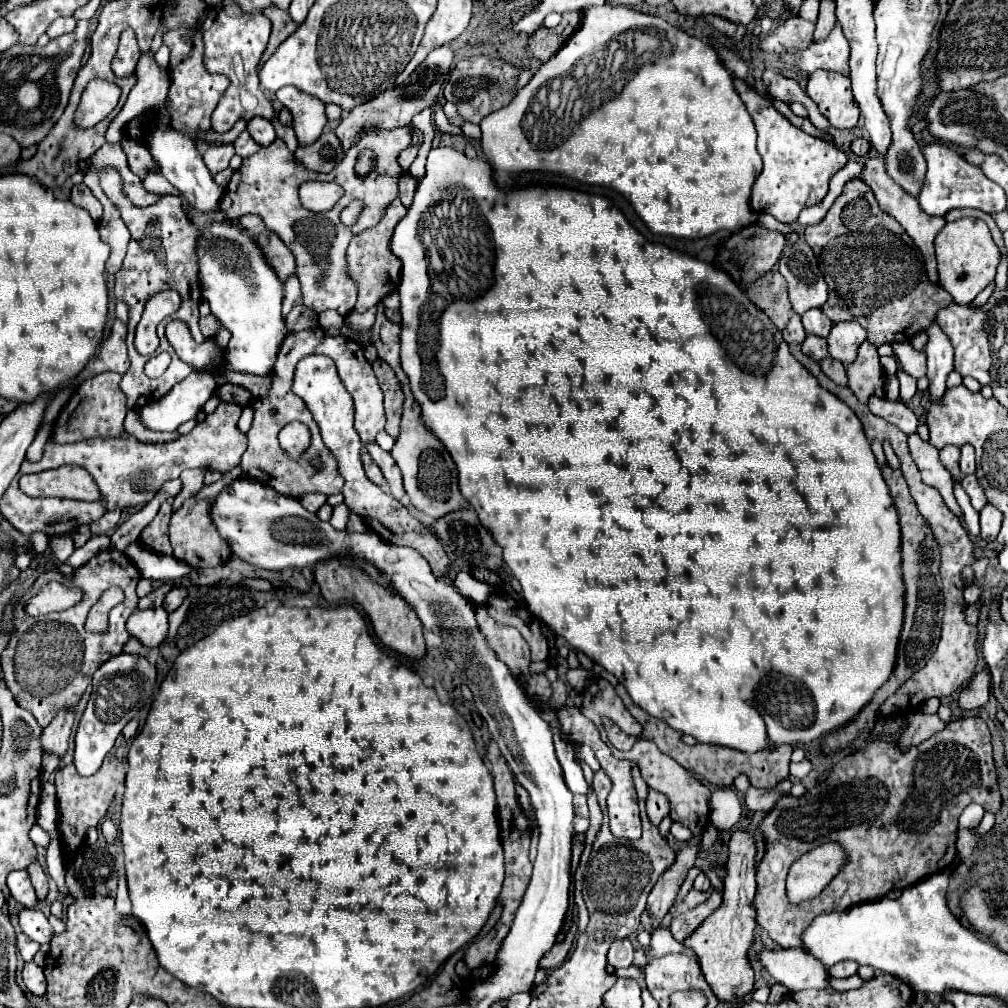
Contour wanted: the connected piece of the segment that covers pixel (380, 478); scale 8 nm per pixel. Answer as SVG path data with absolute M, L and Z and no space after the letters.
M363 452L363 454L361 454L361 458L363 458L363 468L365 468L365 474L367 474L367 478L369 478L371 482L375 482L377 486L385 488L385 486L387 486L387 480L385 480L385 476L381 474L379 466L377 466L377 464L371 460L371 456L369 456L367 452Z

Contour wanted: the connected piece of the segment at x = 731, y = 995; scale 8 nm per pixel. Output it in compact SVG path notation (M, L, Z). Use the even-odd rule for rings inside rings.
M733 832L731 842L729 842L723 904L683 942L685 947L695 952L701 972L719 1002L735 1004L737 998L743 998L753 990L755 978L753 978L753 970L747 958L747 950L753 942L753 932L755 932L755 912L753 912L753 896L757 890L755 854L757 850L755 850L753 834Z

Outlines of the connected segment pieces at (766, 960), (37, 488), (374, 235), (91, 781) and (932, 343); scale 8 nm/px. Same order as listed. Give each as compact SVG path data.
M761 948L757 950L757 962L775 982L787 986L791 992L827 988L827 968L799 948Z
M65 464L53 470L43 470L21 476L19 486L25 494L34 498L60 497L77 500L101 500L95 480L87 476L87 470L75 464Z
M393 200L383 216L383 220L375 226L369 228L361 234L357 234L347 250L347 260L349 260L349 274L353 276L353 280L359 286L359 296L357 296L357 304L355 304L355 312L365 312L367 308L375 306L377 302L381 302L387 294L391 294L397 286L399 286L399 272L401 272L401 264L399 258L391 252L389 244L391 244L391 232L395 230L395 224L407 214L407 208L401 204L401 200Z
M113 754L105 758L99 772L95 772L93 776L79 776L73 764L57 770L55 788L57 788L57 800L59 800L59 812L61 812L61 834L63 834L63 842L69 858L77 852L77 848L85 840L87 828L101 824L109 804L115 798L117 786L123 784L123 778L125 778L125 768Z
M931 322L927 334L929 334L929 342L925 354L927 354L927 368L929 368L927 370L929 394L931 400L939 400L945 392L945 380L953 370L953 346L949 336L935 322Z

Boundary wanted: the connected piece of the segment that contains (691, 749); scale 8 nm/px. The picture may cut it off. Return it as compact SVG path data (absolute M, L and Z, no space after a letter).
M619 684L617 688L617 694L619 698L623 700L625 708L631 712L631 716L635 720L639 720L639 724L643 726L643 732L641 732L641 738L647 738L651 742L657 744L657 748L671 756L675 762L679 762L683 768L687 768L689 772L705 778L709 784L713 786L719 786L719 788L725 788L725 786L731 786L733 780L739 776L739 774L747 774L749 776L749 782L751 786L755 788L773 788L777 786L781 780L785 780L789 776L789 762L791 762L791 752L793 752L793 746L789 744L781 744L777 746L773 752L757 752L757 754L743 754L739 750L731 750L731 748L723 748L723 746L711 746L711 744L695 744L695 746L687 746L681 742L681 732L677 730L671 730L663 720L659 718L653 718L649 716L647 712L643 712L639 706L633 704L633 700L629 698L627 690Z

